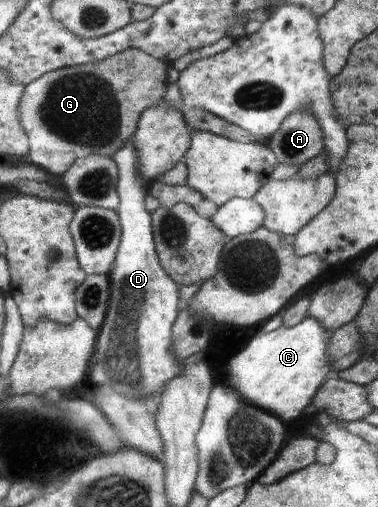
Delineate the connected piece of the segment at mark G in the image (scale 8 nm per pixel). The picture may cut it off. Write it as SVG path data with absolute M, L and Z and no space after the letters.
M132 48L103 62L70 66L34 80L27 87L26 97L21 105L23 124L31 137L28 158L56 178L61 178L79 159L86 156L104 154L115 157L115 153L124 144L134 141L142 113L153 105L162 103L168 86L168 67L165 61Z

